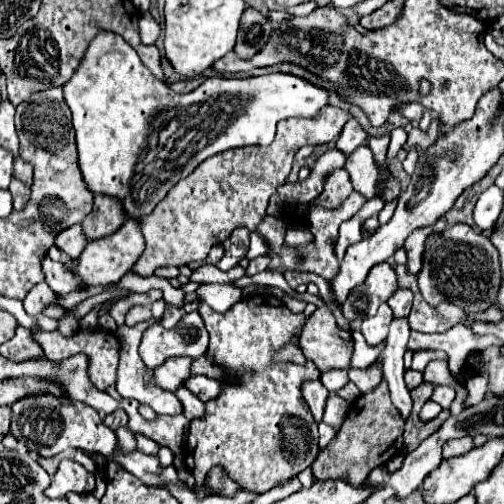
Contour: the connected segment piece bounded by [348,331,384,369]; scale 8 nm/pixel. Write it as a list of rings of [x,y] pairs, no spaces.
[[[354,331],[352,339],[354,339],[354,353],[352,353],[352,359],[350,359],[350,365],[348,365],[350,369],[372,365],[372,361],[378,357],[378,351],[382,351],[382,347],[384,347],[382,343],[378,347],[368,347],[368,343],[364,343],[360,331]]]

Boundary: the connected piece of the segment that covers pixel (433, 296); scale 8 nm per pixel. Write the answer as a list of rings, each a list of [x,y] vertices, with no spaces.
[[[452,225],[438,235],[430,235],[424,251],[424,265],[418,273],[418,287],[422,297],[430,305],[448,301],[462,307],[466,313],[480,313],[492,307],[500,281],[498,251],[488,237],[482,237],[478,229],[466,225]]]

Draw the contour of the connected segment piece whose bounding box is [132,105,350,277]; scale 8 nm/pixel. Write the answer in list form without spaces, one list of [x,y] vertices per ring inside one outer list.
[[[322,107],[322,111],[316,117],[304,119],[304,117],[292,117],[278,123],[276,139],[268,147],[238,147],[230,151],[222,151],[218,155],[212,155],[210,159],[202,161],[182,183],[176,183],[170,189],[170,195],[158,203],[158,207],[140,221],[140,231],[146,241],[146,249],[140,255],[140,259],[134,263],[132,271],[140,277],[150,277],[158,267],[182,267],[190,261],[204,261],[208,257],[210,247],[224,243],[230,233],[238,227],[248,227],[250,231],[264,219],[266,207],[270,197],[276,193],[276,189],[284,183],[292,169],[292,159],[296,151],[304,145],[322,145],[338,139],[344,123],[350,119],[350,115],[338,107]]]

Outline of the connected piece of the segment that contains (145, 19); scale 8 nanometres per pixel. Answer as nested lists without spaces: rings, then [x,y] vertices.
[[[148,11],[140,13],[140,37],[142,37],[142,43],[152,45],[158,39],[158,35],[160,35],[160,27],[154,21],[154,17]]]

